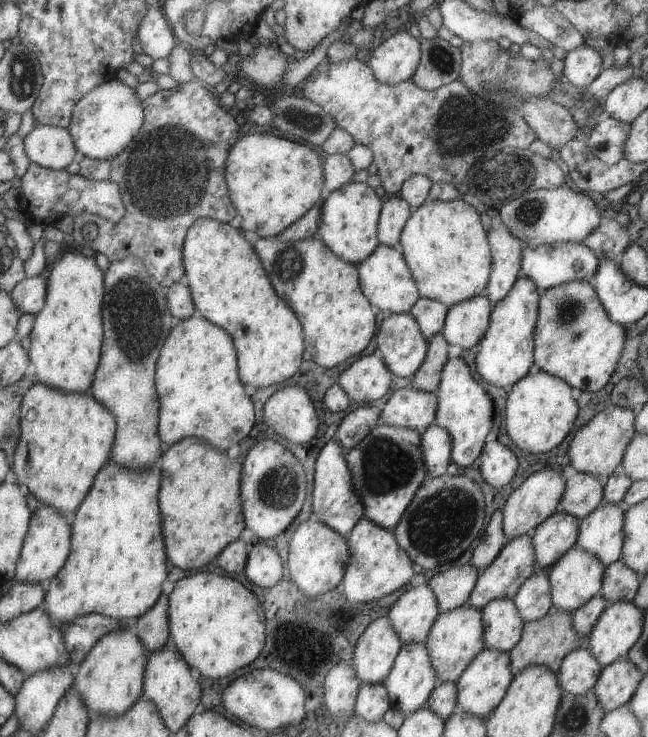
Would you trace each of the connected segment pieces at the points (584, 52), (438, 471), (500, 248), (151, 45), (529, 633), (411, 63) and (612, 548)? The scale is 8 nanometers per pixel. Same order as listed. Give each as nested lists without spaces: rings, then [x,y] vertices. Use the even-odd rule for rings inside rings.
[[[585,43],[568,50],[563,62],[563,78],[576,87],[586,87],[601,72],[601,56]]]
[[[436,424],[427,425],[420,434],[420,445],[427,474],[439,477],[445,473],[445,467],[452,462],[450,459],[452,444],[449,433]]]
[[[501,222],[497,228],[486,232],[490,248],[491,266],[488,281],[483,290],[494,305],[499,302],[521,276],[520,262],[522,242],[515,238]]]
[[[148,6],[136,30],[142,53],[152,59],[165,58],[177,40],[163,12]]]
[[[552,606],[541,618],[525,621],[520,639],[508,651],[511,674],[516,675],[526,666],[533,665],[546,666],[556,673],[560,662],[568,652],[583,647],[586,636],[577,634],[577,631],[572,627],[571,615],[572,613],[569,611]]]
[[[399,31],[370,51],[367,66],[377,82],[396,85],[413,76],[419,59],[419,39]]]
[[[603,499],[595,510],[578,521],[578,535],[574,546],[593,554],[599,559],[599,562],[602,562],[604,568],[619,560],[622,555],[622,542],[625,535],[623,532],[623,513],[619,503],[608,503]]]

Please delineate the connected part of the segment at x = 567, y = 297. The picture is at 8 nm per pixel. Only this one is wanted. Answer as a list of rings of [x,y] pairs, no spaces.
[[[567,281],[539,292],[534,328],[533,360],[541,371],[562,378],[581,391],[598,391],[613,374],[626,339],[618,322],[611,320],[591,282]]]

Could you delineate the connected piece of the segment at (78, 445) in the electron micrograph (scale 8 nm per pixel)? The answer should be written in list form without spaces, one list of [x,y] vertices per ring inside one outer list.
[[[35,381],[22,396],[20,404],[20,437],[18,445],[13,455],[13,462],[11,468],[16,476],[17,484],[21,486],[24,492],[30,492],[35,498],[43,504],[56,508],[63,516],[65,512],[71,512],[81,504],[81,501],[85,498],[89,487],[92,485],[95,473],[103,466],[103,463],[110,459],[110,450],[114,441],[114,432],[116,429],[116,422],[113,413],[103,406],[93,395],[87,393],[68,393],[58,388],[46,386],[41,381]]]

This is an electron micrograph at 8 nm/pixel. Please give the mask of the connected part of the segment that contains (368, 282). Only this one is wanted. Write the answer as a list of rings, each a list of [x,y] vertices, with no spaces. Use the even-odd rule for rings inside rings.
[[[377,245],[377,248],[358,265],[358,279],[365,298],[379,310],[395,314],[407,313],[420,297],[409,267],[398,247]]]

